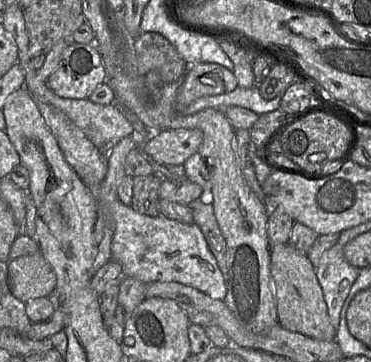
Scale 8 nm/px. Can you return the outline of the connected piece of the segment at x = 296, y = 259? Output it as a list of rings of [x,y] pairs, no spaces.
[[[290,243],[271,245],[270,264],[276,294],[278,324],[287,330],[317,340],[334,341],[336,329],[330,321],[315,267],[307,255]]]

